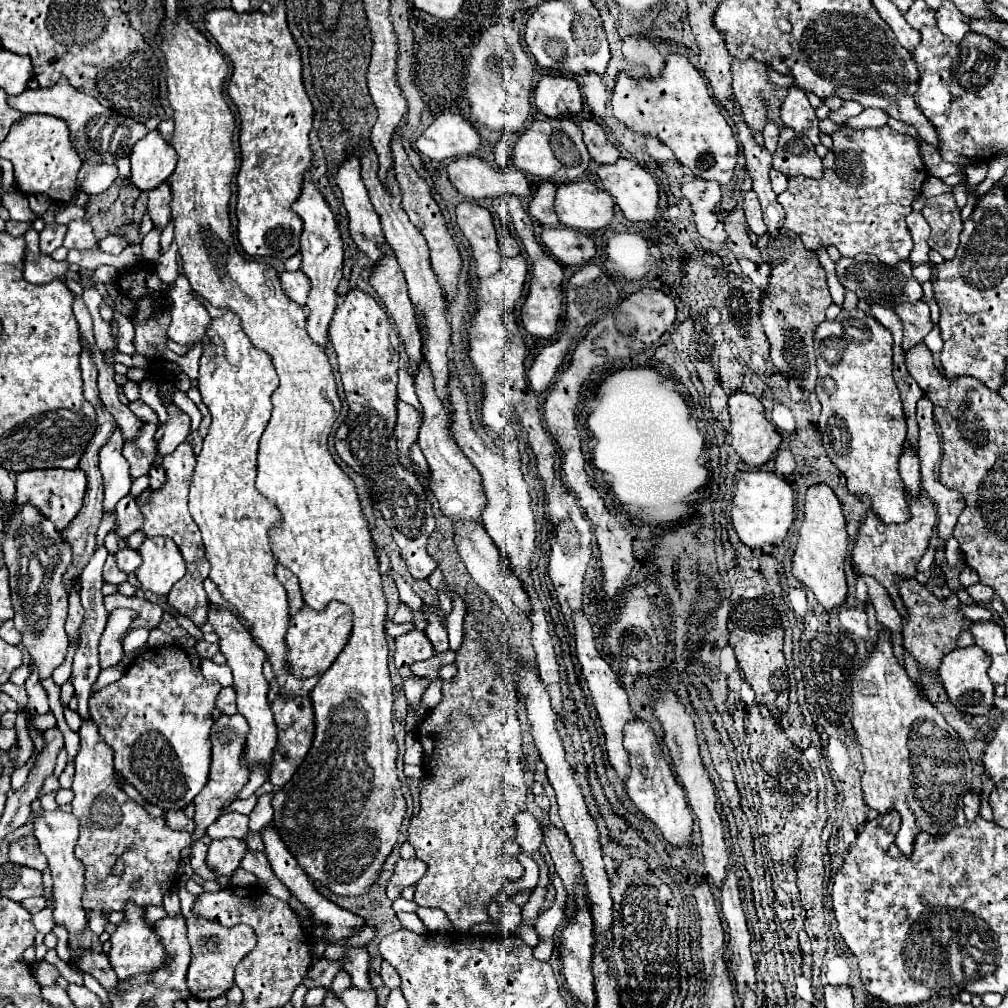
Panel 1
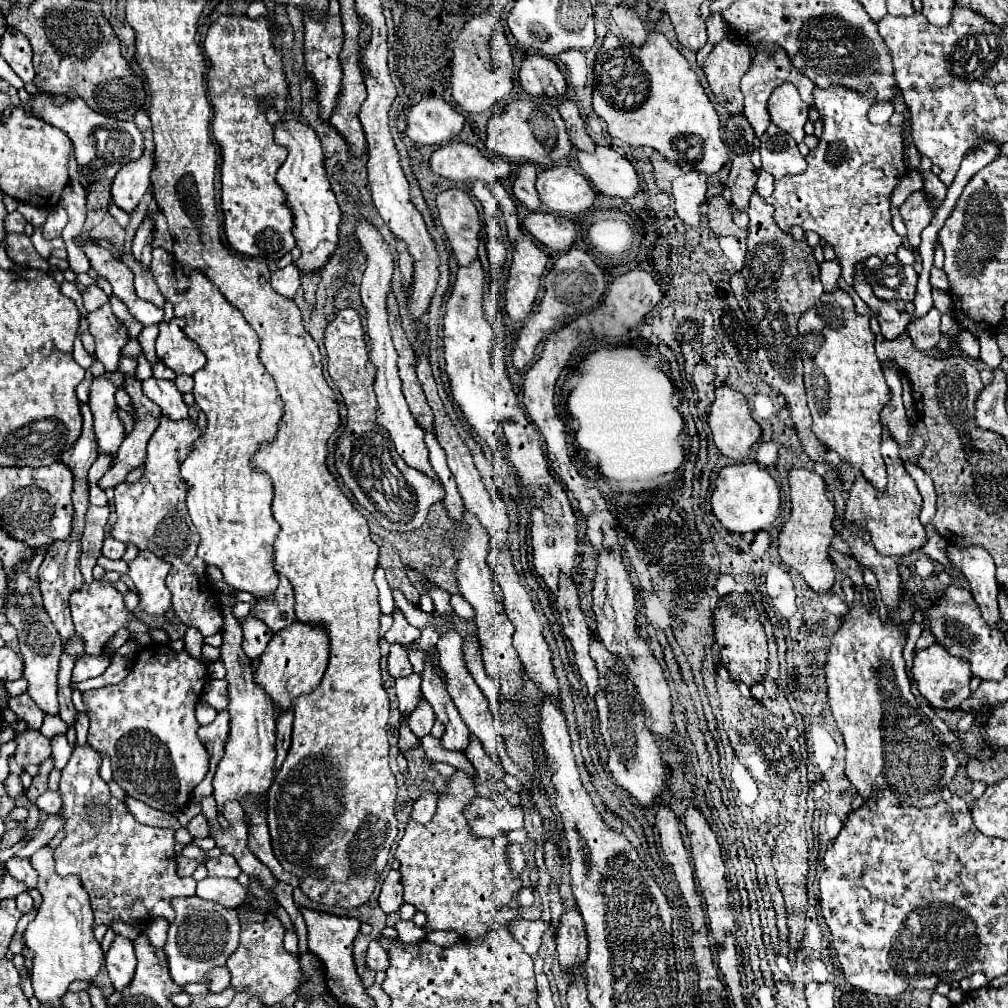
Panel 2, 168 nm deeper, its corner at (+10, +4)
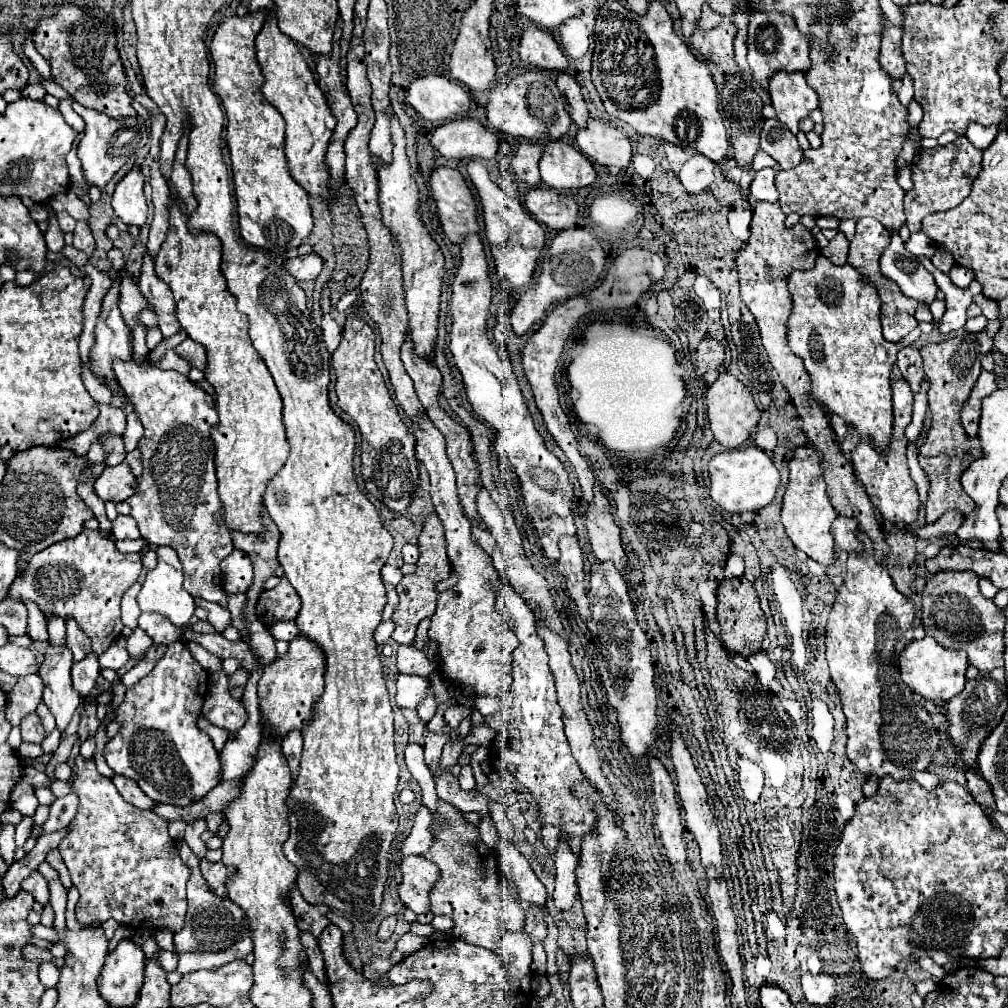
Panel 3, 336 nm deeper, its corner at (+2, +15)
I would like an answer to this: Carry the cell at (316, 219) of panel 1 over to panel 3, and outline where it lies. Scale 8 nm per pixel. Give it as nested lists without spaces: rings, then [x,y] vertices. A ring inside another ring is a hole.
[[[276,18],[266,20],[264,28],[256,36],[256,52],[258,52],[258,62],[262,66],[262,74],[266,78],[262,92],[266,100],[286,120],[284,146],[292,178],[312,196],[326,200],[324,184],[330,178],[330,174],[322,164],[322,156],[326,156],[326,140],[330,140],[330,132],[334,130],[334,116],[330,116],[330,108],[326,108],[322,90],[318,88],[298,46],[286,34],[280,32]]]

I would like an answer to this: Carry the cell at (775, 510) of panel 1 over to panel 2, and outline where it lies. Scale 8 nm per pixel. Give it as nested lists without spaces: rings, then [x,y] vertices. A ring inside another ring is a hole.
[[[740,463],[720,469],[710,503],[714,515],[728,531],[738,535],[758,533],[762,529],[768,529],[778,519],[780,489],[766,469],[760,469],[756,463]]]

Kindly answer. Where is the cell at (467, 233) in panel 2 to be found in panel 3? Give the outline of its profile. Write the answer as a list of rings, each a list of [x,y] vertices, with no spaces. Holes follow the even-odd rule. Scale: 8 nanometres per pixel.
[[[448,166],[436,168],[430,174],[430,192],[436,202],[444,236],[450,238],[450,242],[460,244],[466,234],[478,232],[476,202],[458,170]]]

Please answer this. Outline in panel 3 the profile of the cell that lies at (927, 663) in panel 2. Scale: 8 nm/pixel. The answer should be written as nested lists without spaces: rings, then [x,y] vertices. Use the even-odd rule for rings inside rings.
[[[924,636],[922,640],[912,640],[900,652],[898,668],[900,668],[900,678],[912,692],[916,692],[936,704],[944,704],[946,700],[954,698],[958,692],[962,692],[962,688],[966,684],[964,672],[966,672],[968,664],[966,664],[964,652],[950,652],[946,648],[940,648],[940,644],[934,642],[934,638]]]

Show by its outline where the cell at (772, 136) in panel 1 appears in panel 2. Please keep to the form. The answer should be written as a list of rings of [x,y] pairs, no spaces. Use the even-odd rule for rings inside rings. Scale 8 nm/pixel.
[[[750,47],[750,53],[752,53],[752,67],[750,67],[750,71],[742,77],[740,89],[742,89],[742,93],[744,93],[744,115],[746,115],[746,119],[750,121],[752,129],[754,129],[754,135],[756,135],[756,137],[762,137],[762,133],[764,133],[764,131],[768,129],[768,125],[770,125],[770,115],[768,115],[768,107],[766,107],[766,105],[768,105],[768,97],[770,97],[770,93],[772,93],[774,87],[790,81],[790,83],[794,83],[798,89],[802,89],[802,99],[804,99],[808,105],[812,105],[812,103],[814,103],[814,87],[816,87],[816,85],[792,67],[788,55],[786,55],[782,49],[778,49],[778,47],[758,47],[758,49],[756,49],[756,47]]]

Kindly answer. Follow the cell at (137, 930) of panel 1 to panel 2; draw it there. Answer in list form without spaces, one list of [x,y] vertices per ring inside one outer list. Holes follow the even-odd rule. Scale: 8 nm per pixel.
[[[116,935],[114,943],[106,953],[106,969],[110,973],[114,989],[124,989],[130,983],[136,969],[136,957],[130,939]]]

